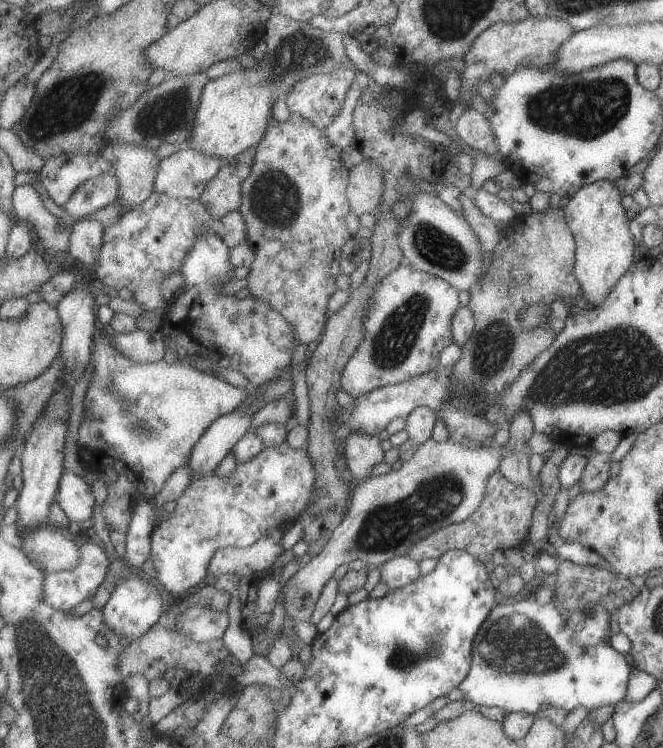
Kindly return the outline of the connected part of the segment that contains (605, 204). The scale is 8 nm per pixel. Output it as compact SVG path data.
M598 180L593 182L593 184L579 188L568 200L568 204L562 208L565 222L569 226L569 230L571 230L575 240L573 274L577 284L579 284L579 290L581 290L585 302L591 306L591 309L601 306L601 302L607 298L609 290L629 270L629 266L633 262L634 245L633 236L629 232L630 220L625 216L625 210L619 203L619 198L621 198L621 192L613 186L613 181Z

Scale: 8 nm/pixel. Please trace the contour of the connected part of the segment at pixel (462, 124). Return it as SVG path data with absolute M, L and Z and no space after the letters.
M464 108L453 128L455 136L472 149L497 156L497 142L485 116L473 108Z

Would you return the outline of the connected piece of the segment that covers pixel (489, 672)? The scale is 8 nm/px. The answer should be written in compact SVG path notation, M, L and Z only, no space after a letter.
M533 595L528 599L510 600L509 604L495 605L476 632L472 666L457 689L463 694L464 700L469 700L474 705L532 715L551 706L563 708L568 713L577 708L592 710L623 701L632 666L607 643L611 618L601 604L595 604L593 616L588 617L583 610L567 612L555 598L547 604L539 604Z

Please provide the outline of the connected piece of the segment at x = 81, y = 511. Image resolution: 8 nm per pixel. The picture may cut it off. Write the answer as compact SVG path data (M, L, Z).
M67 470L63 473L58 490L58 500L73 525L85 522L93 516L95 496L93 496L91 485L87 484L81 476Z

